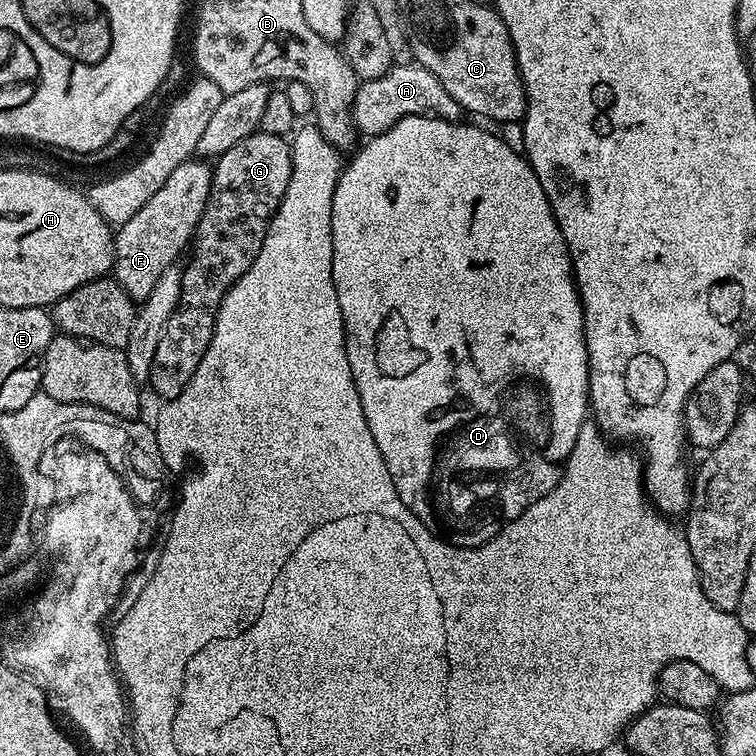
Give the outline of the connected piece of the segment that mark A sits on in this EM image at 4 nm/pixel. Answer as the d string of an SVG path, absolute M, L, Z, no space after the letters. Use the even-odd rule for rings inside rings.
M417 64L393 65L386 74L363 81L357 87L352 103L353 125L368 138L385 133L403 117L434 115L442 120L459 121L463 112L438 78Z

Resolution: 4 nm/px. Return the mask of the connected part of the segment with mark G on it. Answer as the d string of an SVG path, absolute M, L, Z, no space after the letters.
M256 131L242 142L230 146L226 154L215 157L212 170L212 185L210 186L210 198L206 202L206 210L202 214L200 224L196 228L194 243L191 245L192 257L188 265L182 268L182 290L178 298L178 306L174 314L170 314L170 322L164 324L164 337L158 342L158 350L152 359L150 374L147 383L161 397L161 401L172 400L190 382L194 370L198 370L198 362L206 354L210 346L210 338L214 334L216 315L220 309L222 298L250 270L254 258L258 258L258 250L262 250L262 242L266 238L268 221L272 213L278 210L282 198L286 194L286 186L292 177L292 145L285 137L266 134Z

